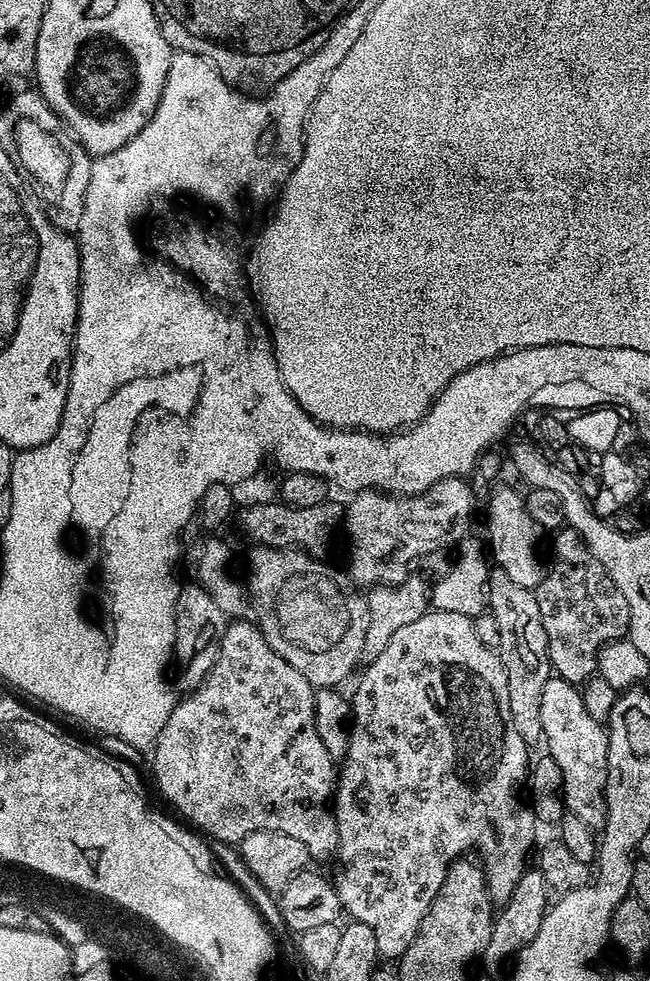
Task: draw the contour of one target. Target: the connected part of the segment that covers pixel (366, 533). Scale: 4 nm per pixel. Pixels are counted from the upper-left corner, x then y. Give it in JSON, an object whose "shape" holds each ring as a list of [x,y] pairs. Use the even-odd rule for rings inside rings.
{"shape":[[[448,476],[415,496],[398,496],[379,490],[365,490],[355,493],[347,501],[342,532],[348,535],[348,568],[346,572],[360,586],[395,586],[409,579],[408,567],[419,556],[428,556],[439,548],[459,545],[469,535],[472,524],[472,488],[467,479]]]}

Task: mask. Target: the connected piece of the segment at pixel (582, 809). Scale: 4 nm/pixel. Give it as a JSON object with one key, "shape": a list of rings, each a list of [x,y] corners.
{"shape":[[[553,675],[542,690],[543,743],[548,743],[547,755],[558,762],[564,783],[564,807],[578,814],[586,826],[603,829],[606,818],[606,778],[608,777],[608,734],[605,725],[586,710],[581,689]]]}

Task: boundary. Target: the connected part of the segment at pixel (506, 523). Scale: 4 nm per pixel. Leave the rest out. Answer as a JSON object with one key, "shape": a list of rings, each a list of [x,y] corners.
{"shape":[[[500,486],[488,500],[488,536],[490,556],[495,567],[502,569],[509,578],[518,582],[518,586],[535,589],[542,582],[546,571],[546,560],[540,557],[540,536],[542,529],[534,518],[530,518],[530,510],[526,510],[524,496],[515,488]]]}

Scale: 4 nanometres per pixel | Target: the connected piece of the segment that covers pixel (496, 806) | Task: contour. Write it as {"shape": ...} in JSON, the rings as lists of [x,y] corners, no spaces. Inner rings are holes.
{"shape":[[[429,610],[425,612],[422,618],[418,618],[418,622],[409,622],[407,626],[402,626],[402,630],[397,630],[390,638],[390,642],[386,642],[386,646],[382,650],[382,654],[378,654],[373,660],[367,661],[366,667],[368,669],[364,672],[364,677],[360,680],[360,685],[356,688],[356,693],[351,693],[350,696],[350,731],[348,733],[348,749],[342,758],[341,766],[338,768],[338,779],[334,784],[334,811],[336,813],[336,825],[338,826],[338,842],[340,843],[336,848],[335,859],[340,860],[340,869],[337,870],[336,876],[334,875],[334,883],[336,886],[336,893],[340,899],[341,909],[345,913],[348,912],[353,921],[357,924],[365,924],[370,926],[370,930],[374,930],[374,942],[378,942],[378,950],[376,951],[377,957],[395,961],[405,950],[410,946],[410,942],[414,942],[414,938],[420,929],[422,918],[426,918],[426,910],[430,910],[430,902],[434,902],[434,898],[442,890],[442,882],[448,873],[448,867],[454,861],[461,859],[465,854],[473,848],[477,852],[475,855],[478,857],[479,863],[484,870],[484,877],[488,883],[488,893],[492,895],[493,901],[503,902],[510,898],[510,894],[514,894],[514,886],[518,886],[518,878],[522,878],[522,874],[526,871],[526,865],[529,863],[528,851],[533,848],[537,843],[536,828],[538,829],[538,821],[536,815],[531,810],[529,801],[520,797],[520,788],[525,787],[526,777],[530,771],[530,745],[522,738],[522,734],[518,734],[518,730],[514,730],[514,722],[510,722],[510,690],[506,690],[506,670],[502,666],[499,655],[493,649],[482,646],[482,642],[478,642],[478,637],[474,635],[474,626],[472,625],[472,617],[463,616],[462,614],[450,614],[449,612],[438,612]]]}

